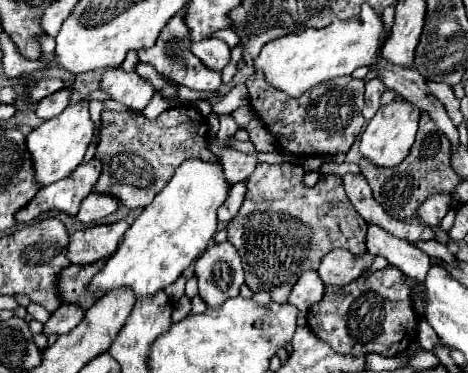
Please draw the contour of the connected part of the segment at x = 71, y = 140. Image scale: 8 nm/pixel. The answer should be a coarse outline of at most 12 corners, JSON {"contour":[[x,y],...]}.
{"contour":[[69,104],[27,136],[35,180],[67,178],[95,136],[89,104]]}

